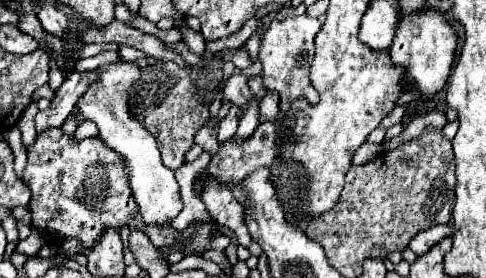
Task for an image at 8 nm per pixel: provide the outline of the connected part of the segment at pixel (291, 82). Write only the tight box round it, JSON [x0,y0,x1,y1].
[260,16,320,112]

